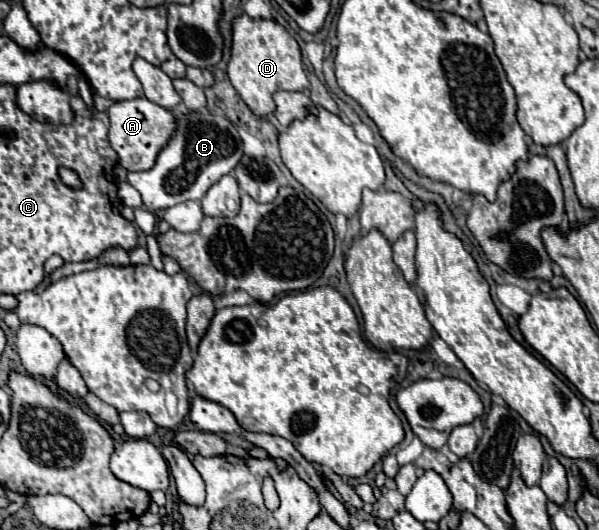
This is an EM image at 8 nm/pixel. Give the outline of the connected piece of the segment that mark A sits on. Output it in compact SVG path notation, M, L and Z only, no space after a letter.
M134 98L134 100L114 102L108 108L108 116L110 116L108 138L110 138L112 148L118 154L118 164L124 166L124 168L148 170L150 166L154 166L158 152L174 136L176 116L170 110L150 102L148 98Z

